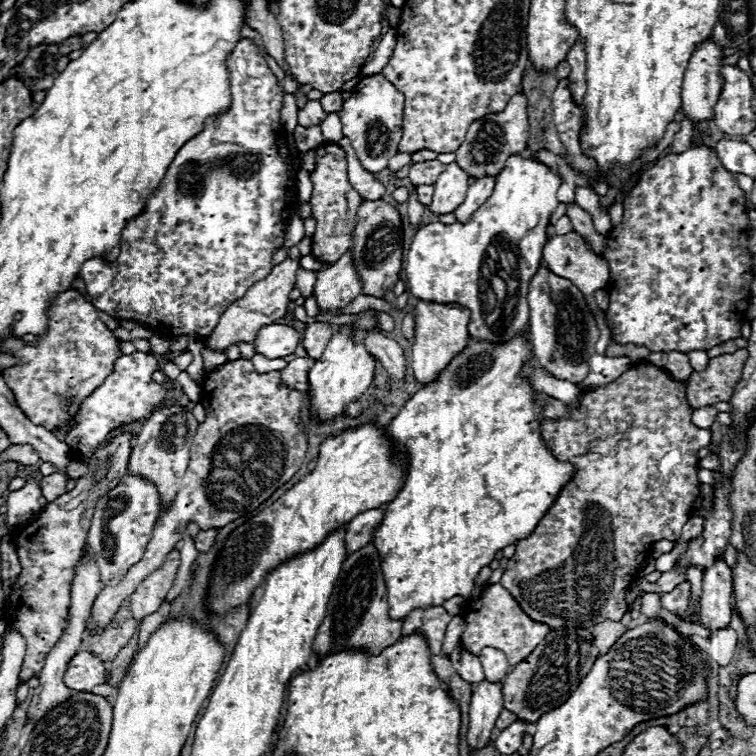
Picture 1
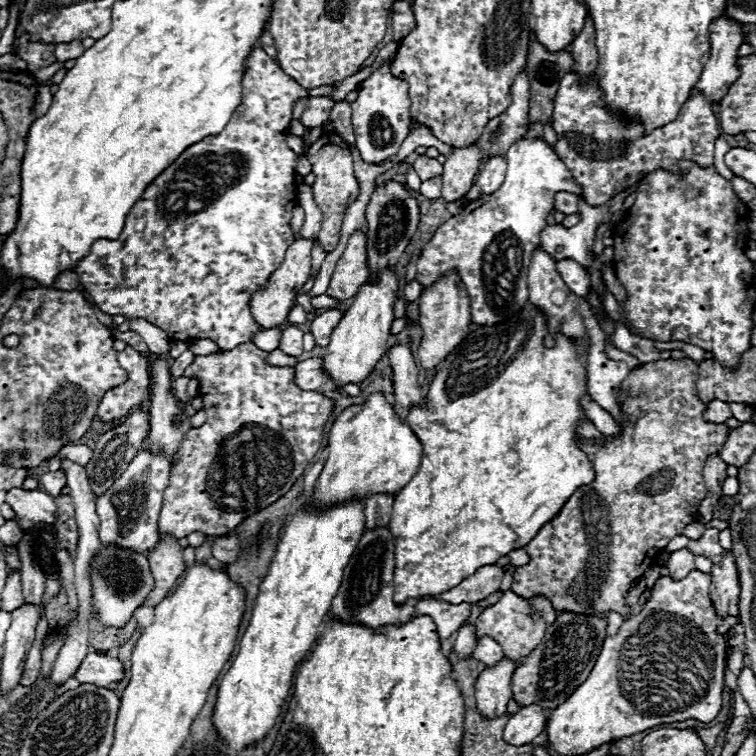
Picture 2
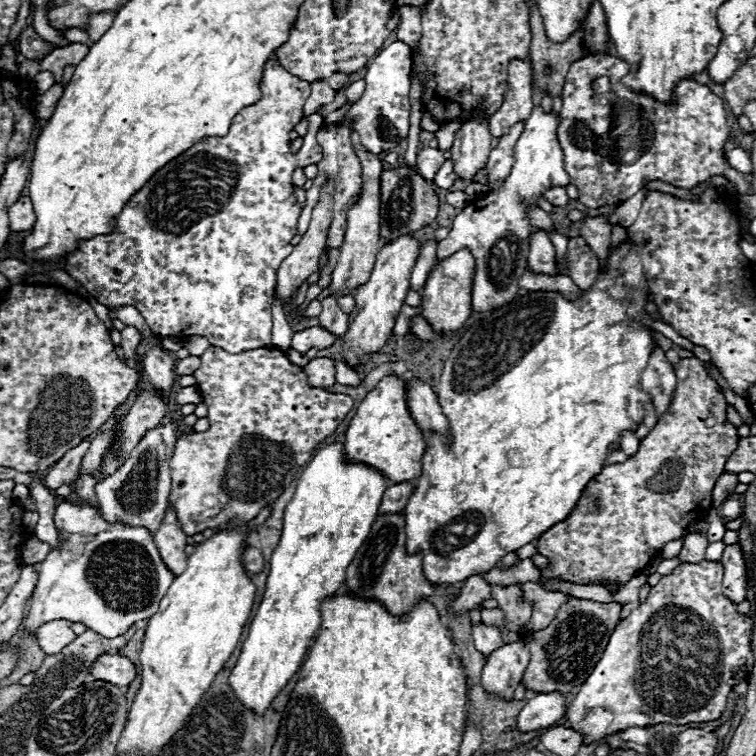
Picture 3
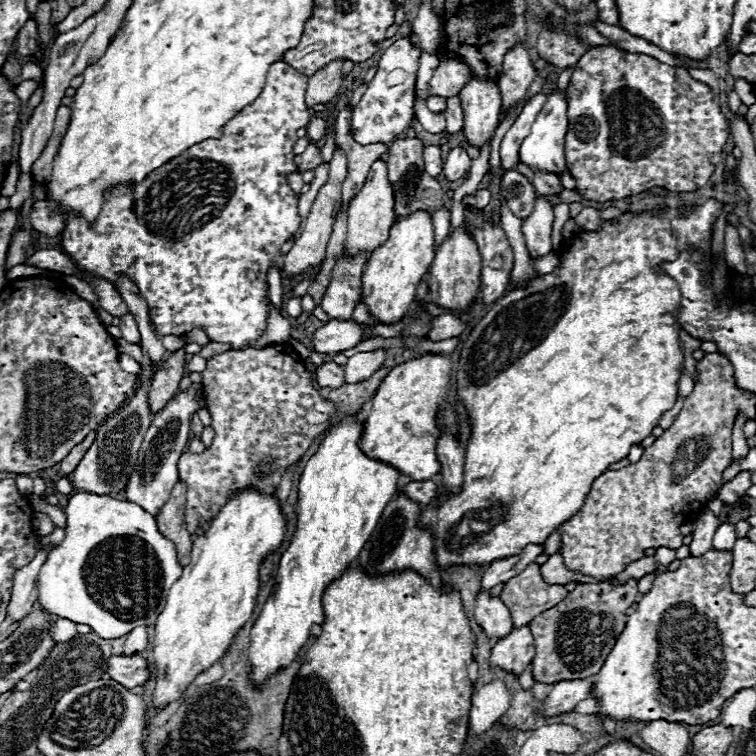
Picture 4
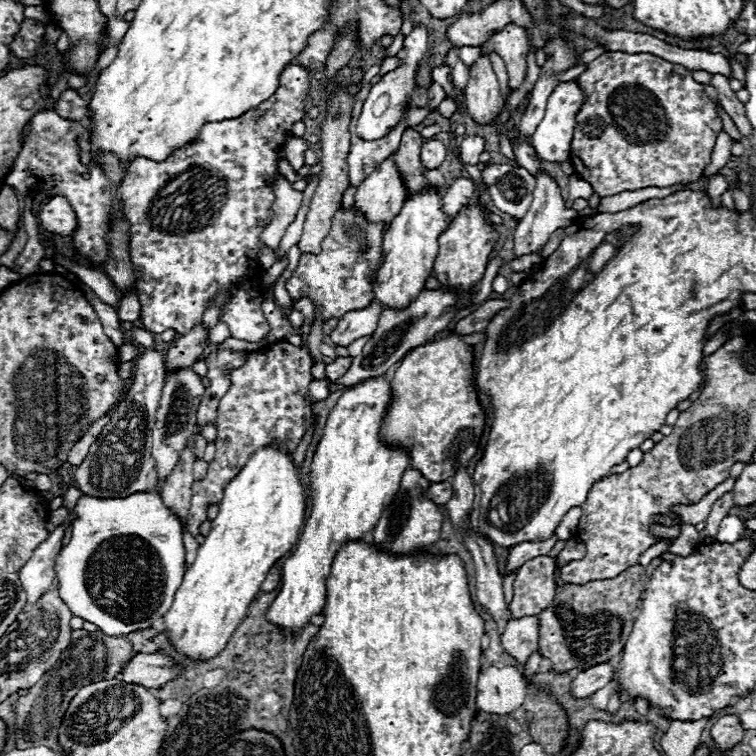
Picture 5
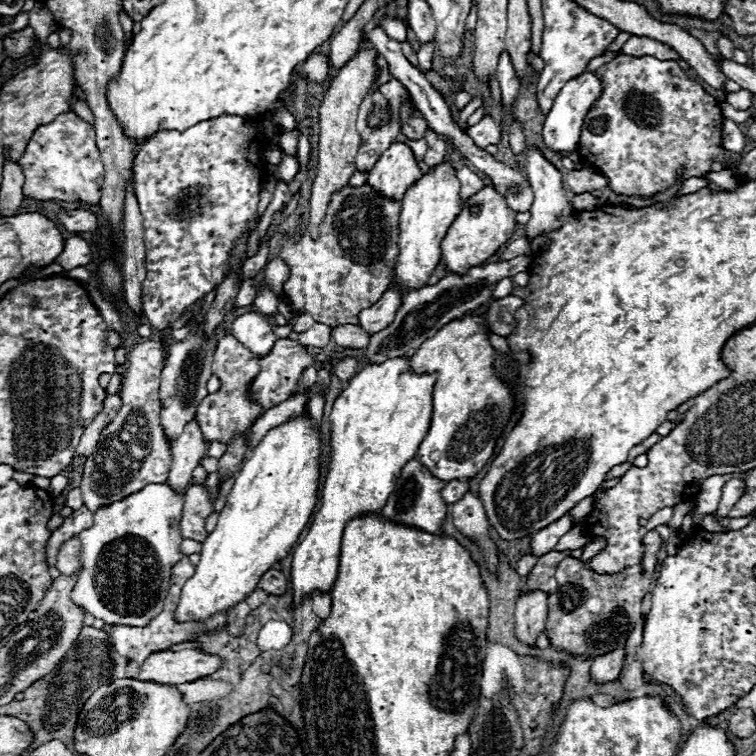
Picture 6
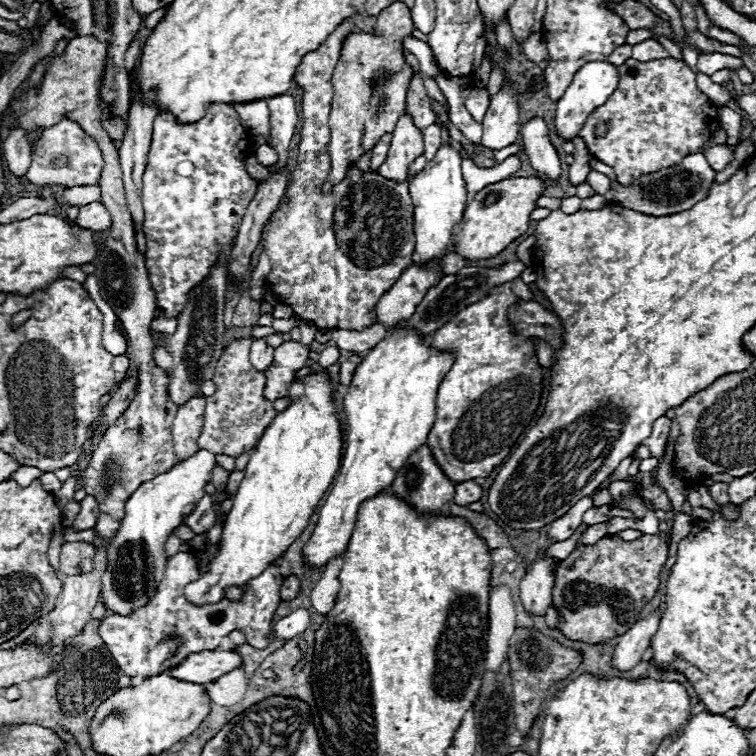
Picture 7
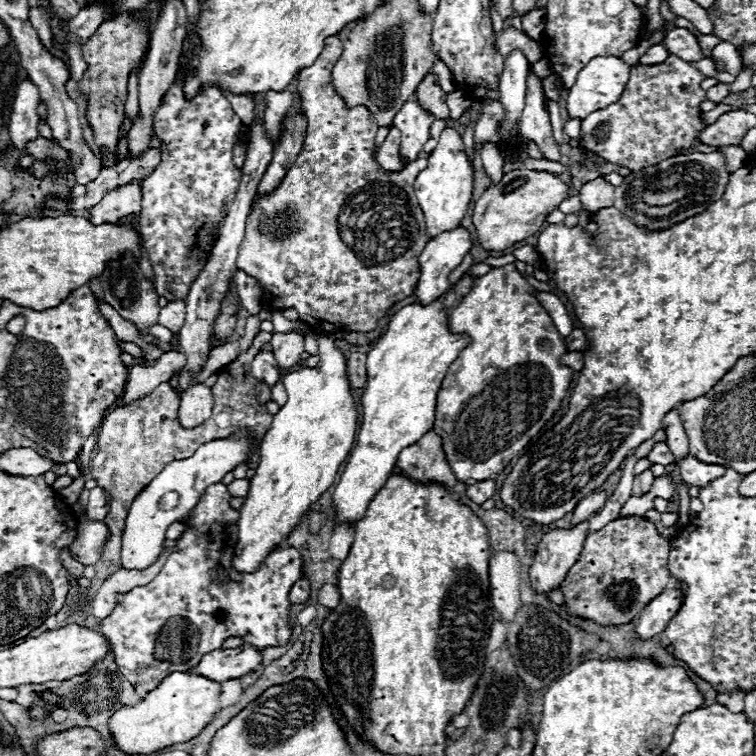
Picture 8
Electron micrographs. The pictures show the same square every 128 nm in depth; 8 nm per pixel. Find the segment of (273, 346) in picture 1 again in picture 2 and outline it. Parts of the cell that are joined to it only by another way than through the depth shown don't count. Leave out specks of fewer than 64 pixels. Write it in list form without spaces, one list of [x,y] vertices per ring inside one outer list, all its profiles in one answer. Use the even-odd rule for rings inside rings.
[[[288,326],[282,330],[280,334],[280,344],[278,344],[278,350],[282,350],[284,354],[290,354],[290,356],[298,356],[302,354],[302,336],[304,332],[298,328],[298,326]]]

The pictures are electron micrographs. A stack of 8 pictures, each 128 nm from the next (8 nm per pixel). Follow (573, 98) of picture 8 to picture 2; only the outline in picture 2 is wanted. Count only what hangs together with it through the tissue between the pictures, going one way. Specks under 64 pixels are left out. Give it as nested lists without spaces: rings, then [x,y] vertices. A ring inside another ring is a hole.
[[[522,138],[514,142],[506,154],[506,176],[502,186],[494,194],[466,204],[458,216],[450,218],[434,232],[420,250],[416,280],[426,290],[440,276],[456,270],[470,296],[472,322],[478,326],[506,322],[528,302],[526,276],[532,252],[542,244],[540,232],[546,226],[546,216],[554,208],[554,196],[562,190],[578,196],[584,194],[584,190],[574,184],[570,170],[556,152],[544,140]],[[502,282],[510,288],[506,290]]]

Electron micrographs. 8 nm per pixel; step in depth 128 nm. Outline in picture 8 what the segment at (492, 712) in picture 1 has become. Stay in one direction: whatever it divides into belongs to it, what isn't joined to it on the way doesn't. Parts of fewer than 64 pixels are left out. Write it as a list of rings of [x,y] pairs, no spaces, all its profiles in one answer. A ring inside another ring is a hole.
[[[582,522],[576,528],[548,532],[536,548],[534,562],[528,570],[530,588],[538,594],[550,594],[562,584],[566,572],[582,550],[588,524]]]

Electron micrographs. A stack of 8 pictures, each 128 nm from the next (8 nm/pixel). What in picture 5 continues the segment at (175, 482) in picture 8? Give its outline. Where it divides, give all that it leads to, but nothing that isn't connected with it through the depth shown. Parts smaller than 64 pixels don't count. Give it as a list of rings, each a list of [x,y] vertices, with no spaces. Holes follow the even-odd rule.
[[[136,492],[126,498],[94,498],[84,494],[78,498],[72,514],[76,518],[70,542],[60,548],[54,562],[60,600],[74,616],[92,622],[106,636],[126,636],[154,626],[168,612],[186,570],[180,520],[162,504],[158,494],[148,492]]]

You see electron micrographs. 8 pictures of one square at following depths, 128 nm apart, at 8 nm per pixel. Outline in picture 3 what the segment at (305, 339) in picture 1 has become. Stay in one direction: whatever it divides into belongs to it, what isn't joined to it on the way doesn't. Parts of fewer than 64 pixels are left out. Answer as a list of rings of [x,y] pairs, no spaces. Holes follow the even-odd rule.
[[[328,296],[322,300],[322,312],[318,320],[320,320],[320,326],[334,336],[342,336],[348,328],[348,314],[340,310],[334,296]]]

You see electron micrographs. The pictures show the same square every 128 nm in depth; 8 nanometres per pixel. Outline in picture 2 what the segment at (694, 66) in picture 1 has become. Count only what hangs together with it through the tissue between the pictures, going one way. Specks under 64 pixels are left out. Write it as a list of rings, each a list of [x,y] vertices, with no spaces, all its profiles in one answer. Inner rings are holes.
[[[720,16],[710,24],[710,56],[702,66],[694,90],[702,92],[706,102],[720,102],[730,84],[738,78],[738,48],[742,44],[742,26]]]

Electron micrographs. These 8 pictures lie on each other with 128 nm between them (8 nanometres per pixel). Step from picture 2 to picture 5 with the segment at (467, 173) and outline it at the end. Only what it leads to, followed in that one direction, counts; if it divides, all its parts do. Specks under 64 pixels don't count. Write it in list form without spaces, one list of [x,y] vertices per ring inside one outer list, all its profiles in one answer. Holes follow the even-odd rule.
[[[482,54],[470,66],[470,80],[464,88],[464,94],[466,94],[468,114],[474,118],[474,122],[478,122],[480,126],[492,124],[494,116],[504,106],[504,98],[500,92],[498,78],[490,66],[488,54]]]

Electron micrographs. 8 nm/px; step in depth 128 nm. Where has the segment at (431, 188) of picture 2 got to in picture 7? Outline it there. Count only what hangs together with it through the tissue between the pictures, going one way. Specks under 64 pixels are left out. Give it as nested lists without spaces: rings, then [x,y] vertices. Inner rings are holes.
[[[502,88],[492,96],[482,122],[482,140],[480,144],[498,150],[514,144],[518,138],[518,104],[514,90]]]

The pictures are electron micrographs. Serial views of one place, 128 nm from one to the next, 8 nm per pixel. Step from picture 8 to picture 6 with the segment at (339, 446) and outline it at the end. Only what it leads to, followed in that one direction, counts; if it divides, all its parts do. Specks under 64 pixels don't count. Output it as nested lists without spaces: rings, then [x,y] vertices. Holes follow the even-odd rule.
[[[306,412],[268,430],[252,454],[244,460],[240,472],[234,476],[234,486],[226,498],[226,504],[218,516],[216,530],[202,542],[200,562],[194,568],[194,576],[182,586],[180,602],[174,612],[176,622],[206,622],[218,612],[226,612],[232,606],[246,600],[258,586],[262,574],[280,562],[296,544],[300,532],[306,528],[312,510],[318,502],[318,478],[320,478],[320,432],[310,426]]]

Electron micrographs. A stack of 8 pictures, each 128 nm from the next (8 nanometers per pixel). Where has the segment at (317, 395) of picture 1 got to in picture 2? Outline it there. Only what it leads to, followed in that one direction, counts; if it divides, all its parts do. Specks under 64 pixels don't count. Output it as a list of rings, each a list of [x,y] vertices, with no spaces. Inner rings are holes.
[[[384,270],[378,284],[366,282],[354,296],[354,304],[344,312],[342,320],[334,328],[326,354],[322,356],[324,372],[336,382],[338,388],[346,384],[360,384],[376,368],[378,360],[386,354],[386,340],[390,336],[390,324],[394,320],[394,300],[398,290],[398,278],[394,270]]]

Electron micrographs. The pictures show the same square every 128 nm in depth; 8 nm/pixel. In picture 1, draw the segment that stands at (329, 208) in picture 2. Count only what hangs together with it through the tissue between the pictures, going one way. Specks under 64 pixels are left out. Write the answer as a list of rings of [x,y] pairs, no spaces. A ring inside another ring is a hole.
[[[324,144],[316,150],[316,168],[312,172],[312,216],[316,220],[316,232],[312,236],[312,256],[322,264],[336,262],[346,250],[352,248],[352,230],[356,226],[356,212],[362,204],[362,196],[350,186],[346,174],[344,150],[336,144]]]

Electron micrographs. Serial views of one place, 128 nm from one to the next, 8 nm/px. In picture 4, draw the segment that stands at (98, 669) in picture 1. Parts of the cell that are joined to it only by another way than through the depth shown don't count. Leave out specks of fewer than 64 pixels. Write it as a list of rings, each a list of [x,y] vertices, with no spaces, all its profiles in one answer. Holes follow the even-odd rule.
[[[138,654],[134,656],[110,656],[106,674],[120,682],[124,688],[142,686],[148,680],[148,666],[146,660]]]

